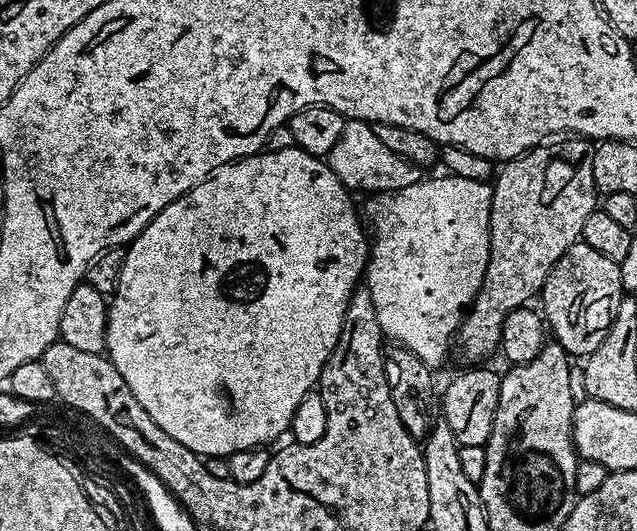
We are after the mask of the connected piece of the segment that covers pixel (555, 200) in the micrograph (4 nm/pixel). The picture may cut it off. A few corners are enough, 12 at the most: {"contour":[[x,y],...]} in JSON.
{"contour":[[562,137],[501,164],[488,269],[456,355],[499,350],[596,210],[594,147]]}

